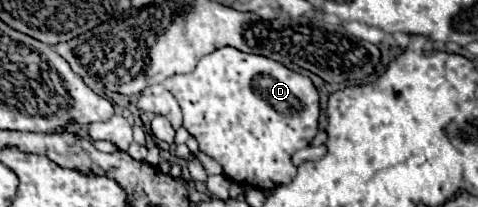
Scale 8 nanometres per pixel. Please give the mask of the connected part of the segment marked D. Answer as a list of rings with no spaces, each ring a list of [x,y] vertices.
[[[221,47],[205,55],[197,63],[195,71],[175,75],[171,93],[181,105],[183,127],[197,139],[199,149],[223,167],[227,179],[239,185],[269,191],[279,185],[291,183],[291,179],[297,173],[297,167],[291,163],[293,153],[309,145],[317,135],[321,109],[319,109],[319,93],[311,83],[311,79],[263,55],[249,55],[235,47]]]

